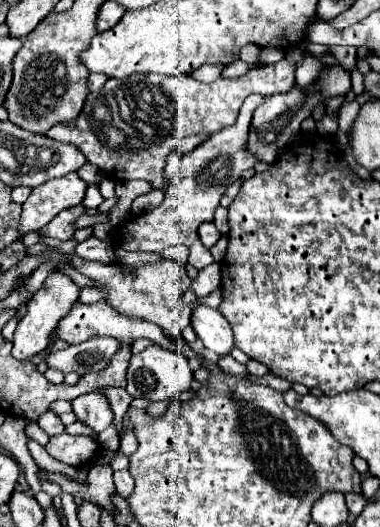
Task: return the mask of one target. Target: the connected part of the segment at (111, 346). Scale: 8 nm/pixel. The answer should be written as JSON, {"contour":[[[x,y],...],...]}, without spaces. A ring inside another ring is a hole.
{"contour":[[[96,337],[78,345],[70,345],[62,351],[52,351],[48,355],[40,355],[40,361],[46,361],[48,367],[66,373],[94,373],[104,369],[110,363],[110,357],[118,349],[118,339],[114,337]]]}

